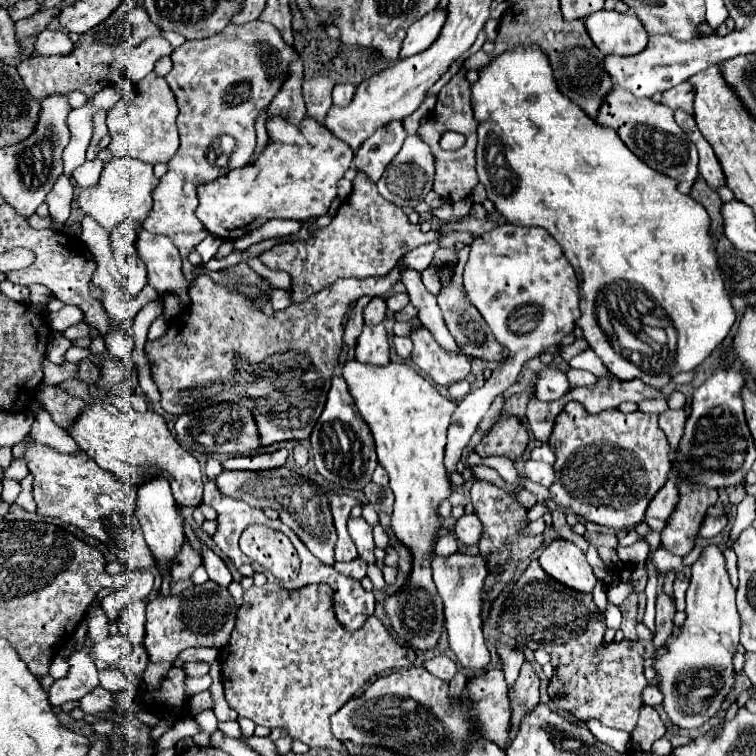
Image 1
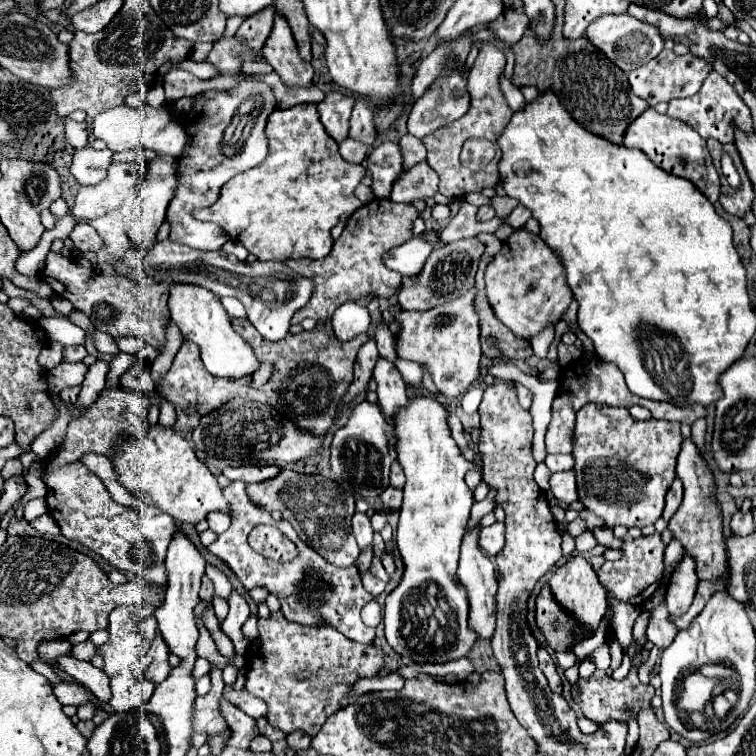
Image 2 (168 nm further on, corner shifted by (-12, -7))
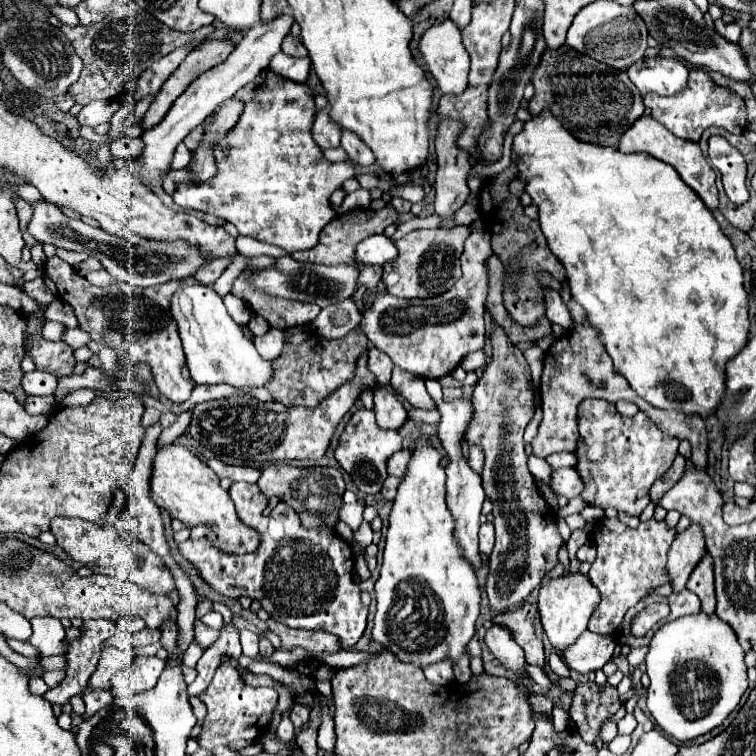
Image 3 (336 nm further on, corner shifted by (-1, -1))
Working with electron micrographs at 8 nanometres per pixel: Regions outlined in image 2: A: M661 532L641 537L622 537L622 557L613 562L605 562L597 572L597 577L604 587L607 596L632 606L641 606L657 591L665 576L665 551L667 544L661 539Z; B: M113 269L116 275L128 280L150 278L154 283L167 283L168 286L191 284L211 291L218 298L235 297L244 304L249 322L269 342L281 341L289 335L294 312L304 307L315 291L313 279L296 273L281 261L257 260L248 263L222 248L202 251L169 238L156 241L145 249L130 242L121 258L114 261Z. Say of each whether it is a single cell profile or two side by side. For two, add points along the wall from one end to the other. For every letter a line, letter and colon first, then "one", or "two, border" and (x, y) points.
A: one
B: one

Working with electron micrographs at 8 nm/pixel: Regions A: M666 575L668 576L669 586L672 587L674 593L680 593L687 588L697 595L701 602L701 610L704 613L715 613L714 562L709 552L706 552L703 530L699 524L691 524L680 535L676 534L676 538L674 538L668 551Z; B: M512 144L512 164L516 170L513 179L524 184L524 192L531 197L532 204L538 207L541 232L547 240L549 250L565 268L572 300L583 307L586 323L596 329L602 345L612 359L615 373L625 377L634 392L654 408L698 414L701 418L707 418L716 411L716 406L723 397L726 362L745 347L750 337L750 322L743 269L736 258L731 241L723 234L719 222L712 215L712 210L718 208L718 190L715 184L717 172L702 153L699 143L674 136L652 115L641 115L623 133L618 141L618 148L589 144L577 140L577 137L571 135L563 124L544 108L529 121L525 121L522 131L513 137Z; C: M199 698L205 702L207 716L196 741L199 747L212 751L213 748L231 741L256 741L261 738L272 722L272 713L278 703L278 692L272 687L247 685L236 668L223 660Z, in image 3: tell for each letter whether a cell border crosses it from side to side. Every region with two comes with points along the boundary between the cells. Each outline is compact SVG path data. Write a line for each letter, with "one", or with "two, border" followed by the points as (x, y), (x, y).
A: two, border (706, 552), (691, 571), (685, 583), (686, 587)
B: two, border (618, 147), (620, 152), (645, 152), (670, 164), (678, 176), (711, 210)
C: one

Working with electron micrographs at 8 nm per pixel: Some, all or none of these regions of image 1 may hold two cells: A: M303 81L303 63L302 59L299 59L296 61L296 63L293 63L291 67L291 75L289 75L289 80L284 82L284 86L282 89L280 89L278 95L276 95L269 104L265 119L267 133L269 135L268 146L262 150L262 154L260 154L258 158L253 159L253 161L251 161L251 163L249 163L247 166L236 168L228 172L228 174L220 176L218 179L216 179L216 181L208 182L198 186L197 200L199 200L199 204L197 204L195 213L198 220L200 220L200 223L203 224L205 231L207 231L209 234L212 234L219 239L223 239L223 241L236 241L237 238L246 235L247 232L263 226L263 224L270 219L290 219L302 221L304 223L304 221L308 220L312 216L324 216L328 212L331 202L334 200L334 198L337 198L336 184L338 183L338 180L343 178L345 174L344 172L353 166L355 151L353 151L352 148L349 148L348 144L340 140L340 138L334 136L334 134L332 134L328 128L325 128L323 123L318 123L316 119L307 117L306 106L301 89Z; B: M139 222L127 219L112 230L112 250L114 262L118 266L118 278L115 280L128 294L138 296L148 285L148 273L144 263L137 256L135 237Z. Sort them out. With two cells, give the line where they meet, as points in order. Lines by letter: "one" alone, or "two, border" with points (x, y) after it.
A: two, border (306, 116), (300, 124), (294, 124), (289, 123), (282, 116), (275, 115), (266, 124)
B: one

